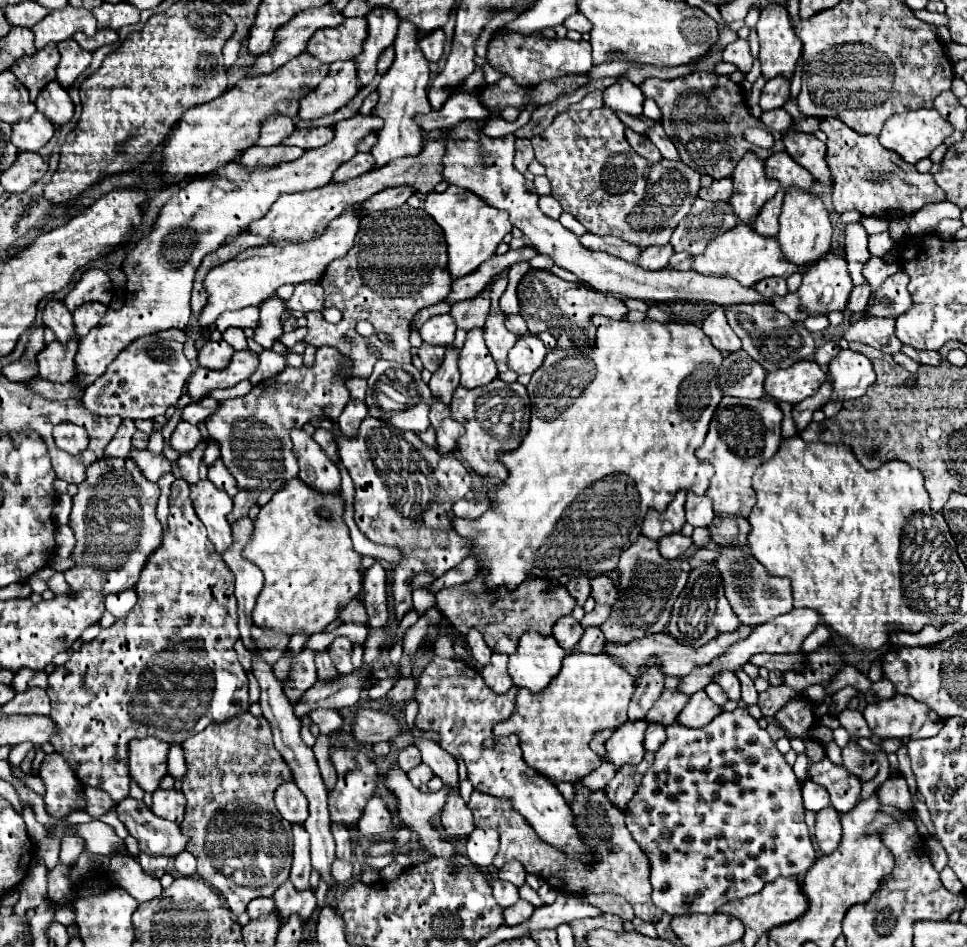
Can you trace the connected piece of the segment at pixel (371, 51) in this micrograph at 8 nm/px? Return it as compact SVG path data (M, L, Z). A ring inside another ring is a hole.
M372 9L366 17L368 21L368 37L364 41L364 49L360 55L354 57L358 67L358 87L366 87L376 77L376 61L380 53L394 43L398 31L398 17L388 9Z

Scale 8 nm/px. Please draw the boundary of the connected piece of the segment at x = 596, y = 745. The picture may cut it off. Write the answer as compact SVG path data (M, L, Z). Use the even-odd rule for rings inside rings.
M610 729L598 731L598 733L594 735L594 739L590 741L590 747L592 747L598 755L604 755L604 741L606 741L610 735L612 735L612 731L610 731Z

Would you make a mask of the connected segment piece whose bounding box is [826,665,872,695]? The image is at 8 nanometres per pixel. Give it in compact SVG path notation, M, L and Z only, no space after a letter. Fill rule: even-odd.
M846 665L838 672L835 678L826 685L826 695L834 695L836 691L846 686L855 687L860 693L866 694L871 685L872 682L867 675L851 665Z

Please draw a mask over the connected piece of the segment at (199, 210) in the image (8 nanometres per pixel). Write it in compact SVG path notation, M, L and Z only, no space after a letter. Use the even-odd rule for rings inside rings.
M356 115L334 127L334 139L328 145L322 149L310 149L296 161L268 169L244 169L238 163L230 163L208 177L184 185L162 207L152 231L136 241L134 249L126 253L122 271L128 277L128 299L124 305L118 311L108 309L102 321L80 339L80 351L76 355L76 377L80 379L80 385L92 385L106 371L112 359L132 341L172 327L188 329L192 315L190 291L202 257L214 253L226 239L236 237L248 223L264 217L272 201L282 193L316 189L330 183L336 167L356 155L356 143L368 133L380 129L380 125L380 117Z

